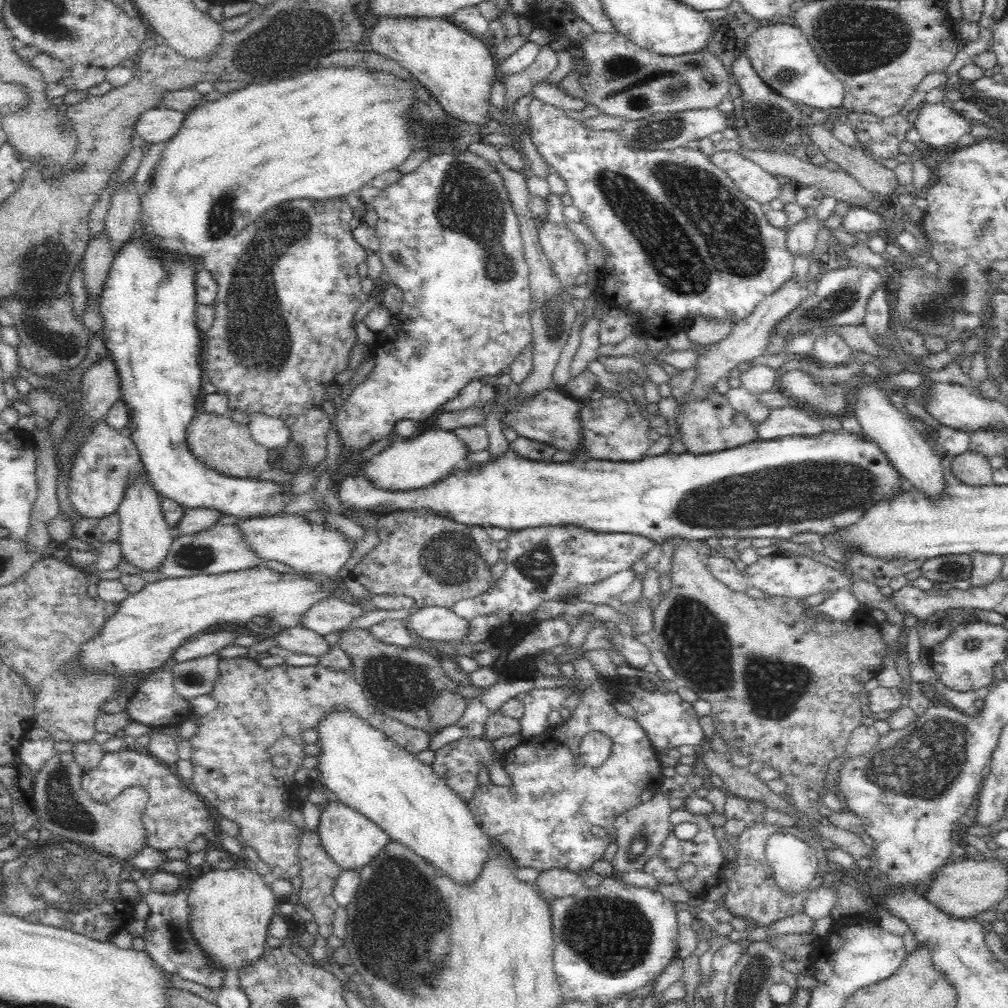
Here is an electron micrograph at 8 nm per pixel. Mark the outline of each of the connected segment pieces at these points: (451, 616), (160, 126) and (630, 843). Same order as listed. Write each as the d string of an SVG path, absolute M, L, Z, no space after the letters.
M439 606L419 607L410 614L405 627L424 639L434 641L460 641L468 632L470 620L460 618L450 608Z
M158 106L143 112L133 127L145 144L166 142L180 130L184 119L184 112Z
M658 791L644 804L631 808L618 816L615 821L615 840L617 841L618 850L611 864L613 868L621 871L620 876L625 872L643 870L644 865L650 858L658 856L662 843L672 831L670 826L670 814L672 812L668 795Z

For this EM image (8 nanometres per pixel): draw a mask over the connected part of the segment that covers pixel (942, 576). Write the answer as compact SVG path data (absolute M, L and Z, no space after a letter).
M947 554L928 558L919 569L922 577L932 582L954 582L954 579L968 579L972 572L972 561L968 554Z

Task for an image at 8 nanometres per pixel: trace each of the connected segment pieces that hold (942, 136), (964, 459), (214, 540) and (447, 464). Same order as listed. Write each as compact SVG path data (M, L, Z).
M924 103L913 125L922 141L936 148L956 144L964 134L970 133L970 122L946 103Z
M966 449L955 456L951 459L950 469L963 484L974 487L993 484L993 471L988 457L978 451Z
M214 524L207 529L186 536L176 536L167 557L159 568L165 578L194 576L196 574L222 574L246 570L263 565L260 558L245 542L245 536L235 524Z
M433 428L422 432L416 438L395 441L370 460L364 460L364 477L368 477L377 488L383 490L412 492L442 480L471 453L468 445L454 431Z

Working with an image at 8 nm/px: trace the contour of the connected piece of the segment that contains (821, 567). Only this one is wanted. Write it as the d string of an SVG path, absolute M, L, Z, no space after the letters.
M781 553L761 556L757 562L748 565L744 571L738 570L732 560L716 554L707 557L706 565L708 565L708 571L716 577L716 580L736 592L803 599L815 594L836 592L840 588L846 588L849 591L852 588L852 581L850 581L848 575L844 575L834 567L816 561L810 553L794 557Z

